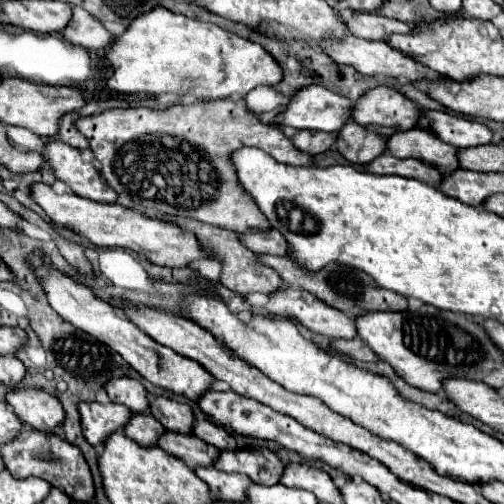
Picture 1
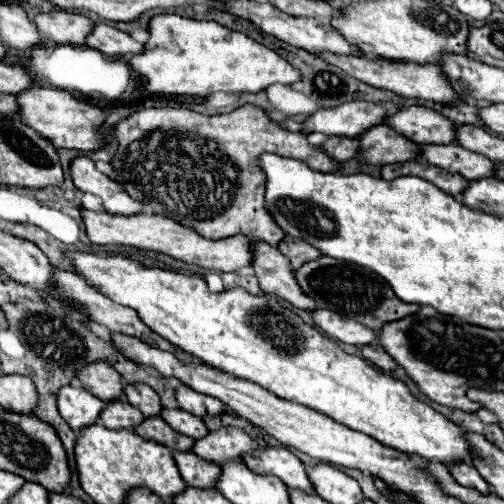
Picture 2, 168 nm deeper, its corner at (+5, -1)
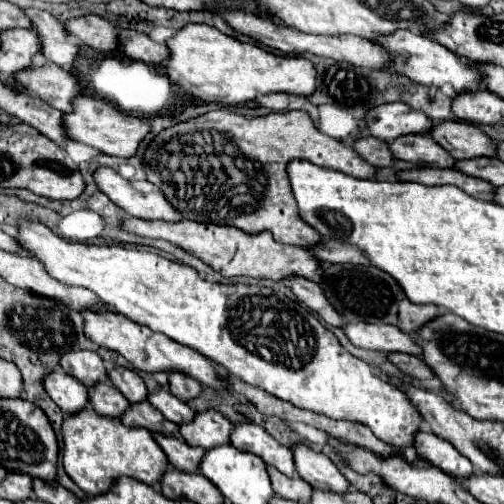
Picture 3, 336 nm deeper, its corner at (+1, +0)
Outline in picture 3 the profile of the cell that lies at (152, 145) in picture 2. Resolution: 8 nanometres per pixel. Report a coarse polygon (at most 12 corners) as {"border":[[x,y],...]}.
{"border":[[209,111],[157,133],[143,171],[185,219],[321,237],[285,165],[373,179],[305,111]]}

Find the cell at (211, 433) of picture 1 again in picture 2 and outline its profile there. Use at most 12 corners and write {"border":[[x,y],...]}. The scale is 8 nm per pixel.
{"border":[[163,408],[161,418],[177,432],[201,438],[209,430],[203,420]]}

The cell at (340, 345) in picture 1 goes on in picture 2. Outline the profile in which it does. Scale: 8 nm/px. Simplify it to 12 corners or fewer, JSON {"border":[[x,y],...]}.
{"border":[[381,344],[363,348],[363,358],[381,370],[395,370],[397,364]]}

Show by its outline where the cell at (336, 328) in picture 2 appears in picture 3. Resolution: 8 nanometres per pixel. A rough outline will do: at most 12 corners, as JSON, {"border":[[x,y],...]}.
{"border":[[345,323],[355,347],[421,353],[395,325]]}

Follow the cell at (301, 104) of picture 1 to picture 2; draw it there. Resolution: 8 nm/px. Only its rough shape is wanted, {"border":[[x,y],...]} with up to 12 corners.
{"border":[[373,102],[319,110],[305,128],[325,136],[357,138],[385,124]]}

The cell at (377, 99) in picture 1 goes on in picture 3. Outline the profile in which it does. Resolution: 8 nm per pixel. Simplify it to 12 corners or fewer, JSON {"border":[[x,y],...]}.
{"border":[[441,121],[429,137],[453,159],[493,157],[495,143],[475,125]]}

